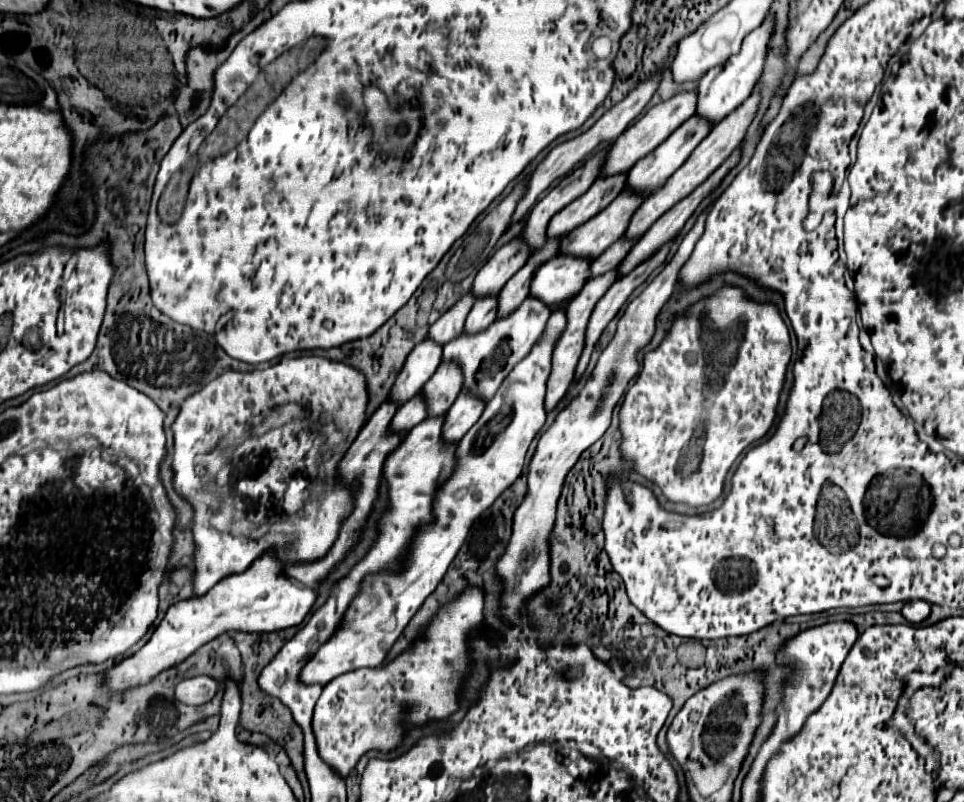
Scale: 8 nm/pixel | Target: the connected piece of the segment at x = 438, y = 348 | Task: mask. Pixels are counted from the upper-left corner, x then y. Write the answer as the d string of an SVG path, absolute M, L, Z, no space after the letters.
M428 339L418 343L406 357L402 371L394 381L394 389L390 389L388 401L404 405L410 397L414 397L438 369L440 357L442 357L442 345Z

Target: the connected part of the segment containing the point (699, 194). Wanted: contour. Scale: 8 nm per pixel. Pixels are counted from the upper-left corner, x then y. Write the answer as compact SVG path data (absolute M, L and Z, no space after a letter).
M734 151L734 153L724 161L724 165L720 165L720 167L716 169L714 175L710 175L710 177L708 177L700 187L696 187L688 197L684 197L684 199L682 199L680 203L676 203L670 211L666 211L666 213L664 213L664 215L662 215L662 217L660 217L660 219L658 219L658 221L656 221L656 223L654 223L654 225L652 225L652 227L650 227L650 229L648 229L648 231L638 239L638 241L636 241L636 245L630 249L628 257L624 257L624 261L620 261L620 265L616 265L616 269L614 269L614 271L616 271L616 277L624 277L624 275L628 275L628 273L634 271L634 269L644 261L644 259L652 257L652 255L654 255L662 245L666 245L668 241L672 241L672 239L676 237L676 233L684 227L684 223L688 221L688 217L694 213L694 209L698 207L698 203L700 203L700 201L702 201L702 199L704 199L704 197L706 197L714 187L720 185L722 177L724 177L724 175L726 175L726 173L728 173L736 163L738 163L738 159L740 159L740 153Z

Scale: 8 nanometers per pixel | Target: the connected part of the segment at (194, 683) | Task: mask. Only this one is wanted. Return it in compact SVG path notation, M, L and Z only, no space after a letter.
M198 675L190 679L182 679L176 689L174 697L186 705L204 705L208 703L218 691L218 681L208 675Z

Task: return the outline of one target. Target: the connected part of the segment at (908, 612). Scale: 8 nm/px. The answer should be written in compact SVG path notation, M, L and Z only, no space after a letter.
M906 601L902 607L902 615L908 623L922 623L930 615L930 603L926 601Z

